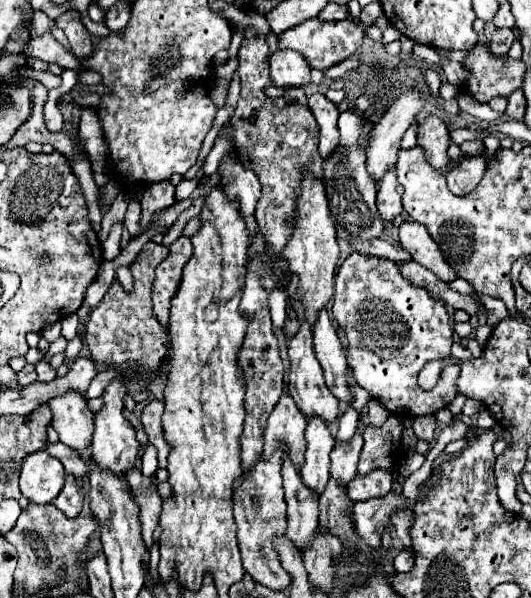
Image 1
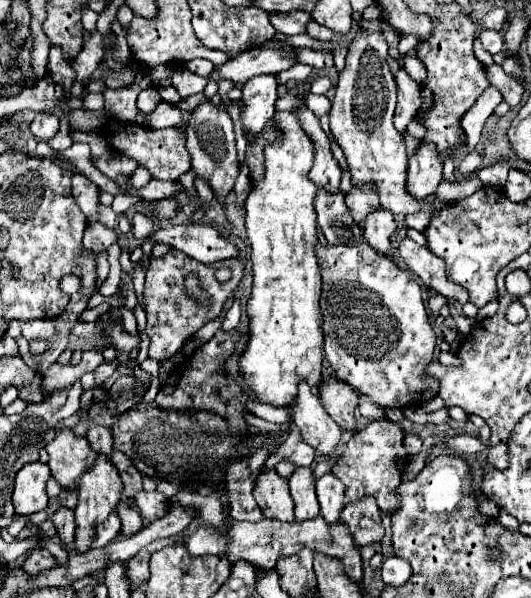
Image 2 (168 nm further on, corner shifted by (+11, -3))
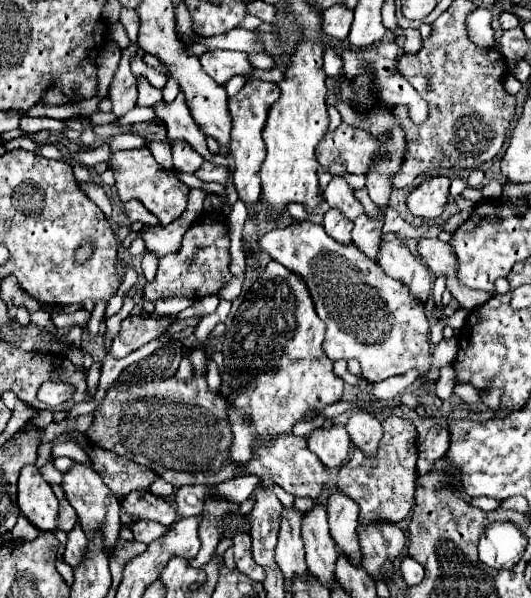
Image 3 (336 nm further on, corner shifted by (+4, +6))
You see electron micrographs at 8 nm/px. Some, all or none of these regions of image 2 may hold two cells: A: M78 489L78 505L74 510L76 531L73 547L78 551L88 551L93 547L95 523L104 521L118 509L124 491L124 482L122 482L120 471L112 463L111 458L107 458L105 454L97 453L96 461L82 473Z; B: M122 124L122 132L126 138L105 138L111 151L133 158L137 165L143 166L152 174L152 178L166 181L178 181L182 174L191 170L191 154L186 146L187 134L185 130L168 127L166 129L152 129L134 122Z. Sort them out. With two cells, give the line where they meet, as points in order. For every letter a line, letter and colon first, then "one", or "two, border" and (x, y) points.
A: one
B: one

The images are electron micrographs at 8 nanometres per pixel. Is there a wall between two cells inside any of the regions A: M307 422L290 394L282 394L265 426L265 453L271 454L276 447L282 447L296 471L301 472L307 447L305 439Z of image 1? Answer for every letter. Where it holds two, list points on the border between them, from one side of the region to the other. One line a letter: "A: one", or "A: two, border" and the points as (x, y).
A: one

